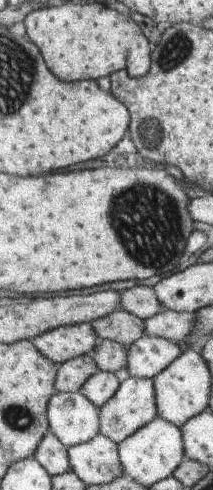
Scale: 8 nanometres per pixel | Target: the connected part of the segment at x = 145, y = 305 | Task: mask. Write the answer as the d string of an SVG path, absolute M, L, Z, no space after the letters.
M136 285L121 291L120 296L120 309L142 320L149 319L149 317L153 317L155 313L166 309L166 307L163 307L163 305L157 301L155 291L149 286Z

